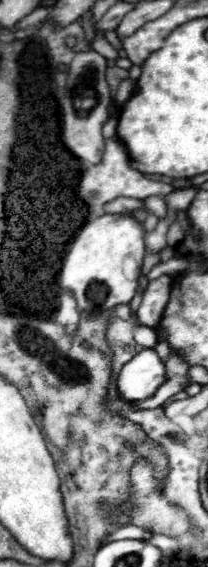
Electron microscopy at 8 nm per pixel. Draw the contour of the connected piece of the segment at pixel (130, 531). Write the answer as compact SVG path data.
M128 524L128 526L118 528L114 534L110 534L106 542L110 542L110 540L122 540L122 538L138 538L138 540L142 540L142 538L152 538L152 534L154 532L150 532L148 528L140 528L140 526Z

